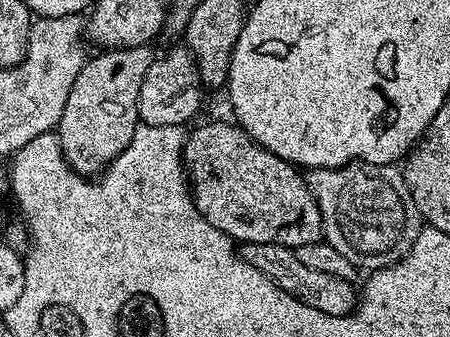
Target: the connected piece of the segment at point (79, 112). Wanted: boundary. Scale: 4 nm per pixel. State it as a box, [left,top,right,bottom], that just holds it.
[56,45,156,176]

